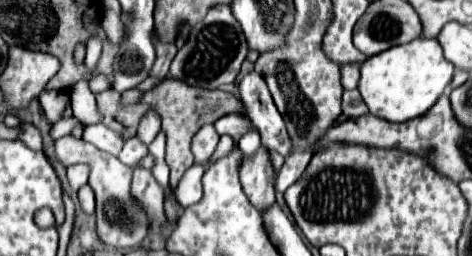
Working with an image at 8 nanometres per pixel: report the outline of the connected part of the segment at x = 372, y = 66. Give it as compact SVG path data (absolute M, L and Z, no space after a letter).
M418 38L416 42L410 42L408 46L394 46L392 50L386 50L384 54L370 56L362 66L360 66L360 84L358 90L370 108L370 114L384 118L388 122L406 122L418 116L424 116L436 100L442 96L442 92L450 86L452 76L454 76L454 66L444 58L442 46L434 38Z

